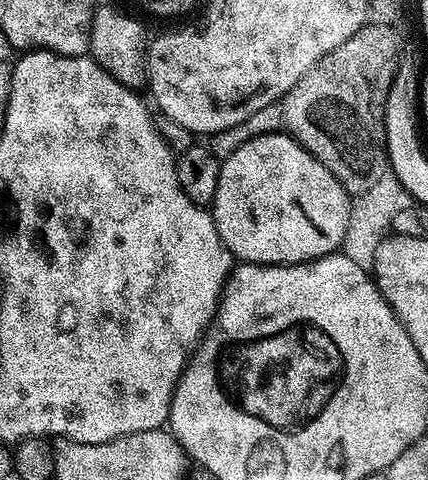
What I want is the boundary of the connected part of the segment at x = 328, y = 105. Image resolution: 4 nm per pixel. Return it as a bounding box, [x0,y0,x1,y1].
[280,25,404,196]

